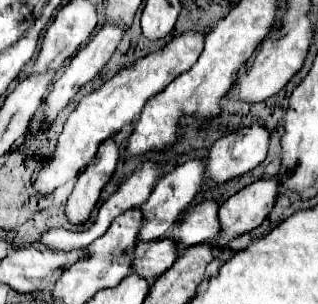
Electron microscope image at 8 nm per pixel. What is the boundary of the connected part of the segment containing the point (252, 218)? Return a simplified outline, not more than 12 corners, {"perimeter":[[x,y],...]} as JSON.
{"perimeter":[[277,178],[245,186],[219,206],[221,238],[255,230],[279,192]]}

